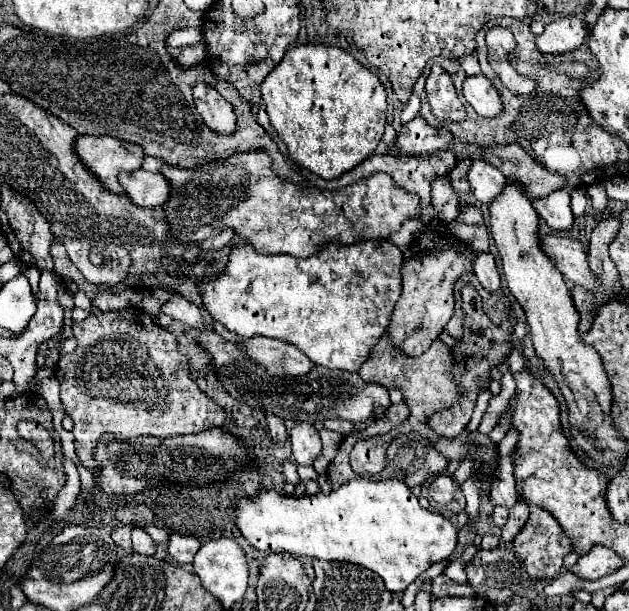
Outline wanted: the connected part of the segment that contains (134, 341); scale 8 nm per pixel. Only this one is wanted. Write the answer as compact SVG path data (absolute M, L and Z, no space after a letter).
M125 307L119 311L89 315L85 321L73 321L71 333L77 339L77 349L59 359L55 377L61 385L63 407L75 421L75 451L87 469L93 471L97 467L93 453L97 443L103 441L105 433L115 441L131 441L139 435L167 439L173 435L199 433L211 427L221 427L225 413L189 379L187 359L177 351L175 335L157 325L141 307Z

